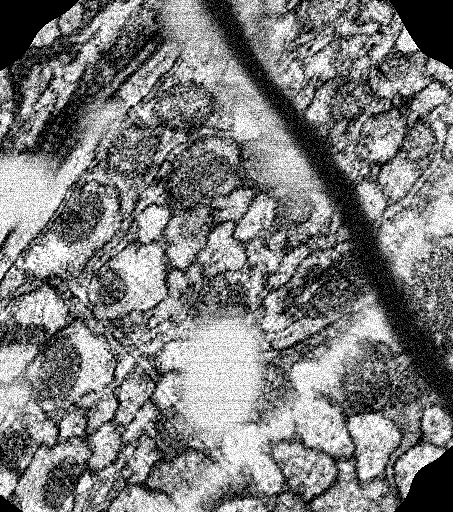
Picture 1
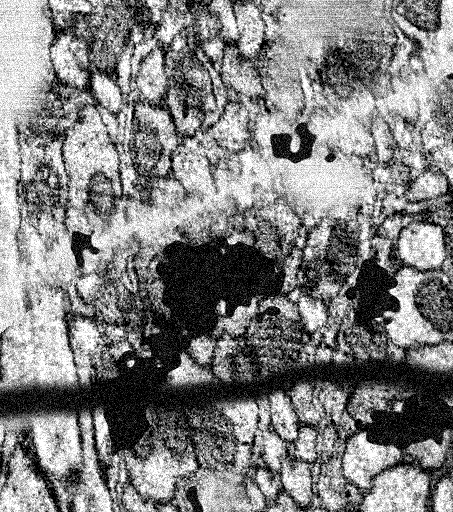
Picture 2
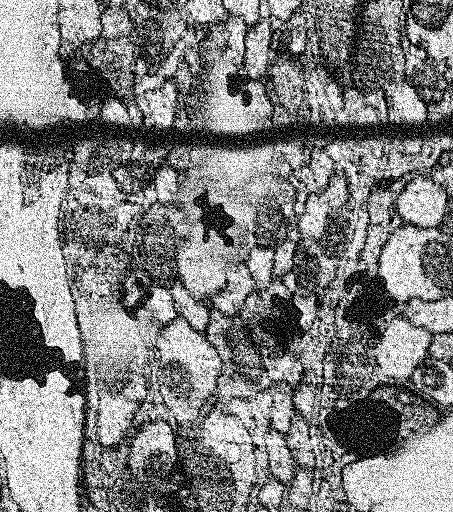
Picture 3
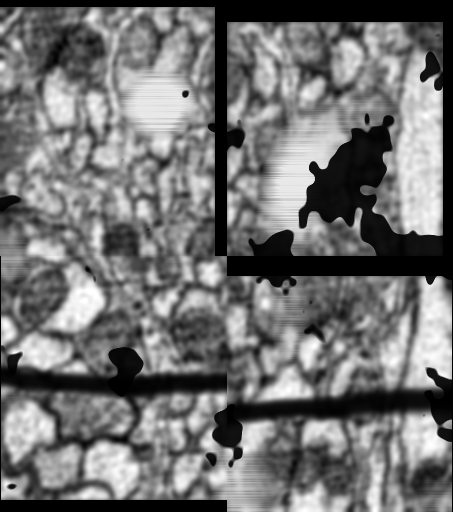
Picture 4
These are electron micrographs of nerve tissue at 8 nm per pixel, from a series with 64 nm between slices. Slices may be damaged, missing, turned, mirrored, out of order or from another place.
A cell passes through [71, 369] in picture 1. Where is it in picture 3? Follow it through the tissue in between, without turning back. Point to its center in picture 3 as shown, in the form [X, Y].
[219, 461]

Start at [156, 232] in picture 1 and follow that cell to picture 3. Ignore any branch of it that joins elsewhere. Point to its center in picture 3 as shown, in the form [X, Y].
[160, 299]

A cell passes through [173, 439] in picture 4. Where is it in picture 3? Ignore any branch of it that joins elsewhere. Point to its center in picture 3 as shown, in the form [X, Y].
[300, 492]

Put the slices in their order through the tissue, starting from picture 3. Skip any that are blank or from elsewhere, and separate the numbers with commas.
3, 2, 4, 1

